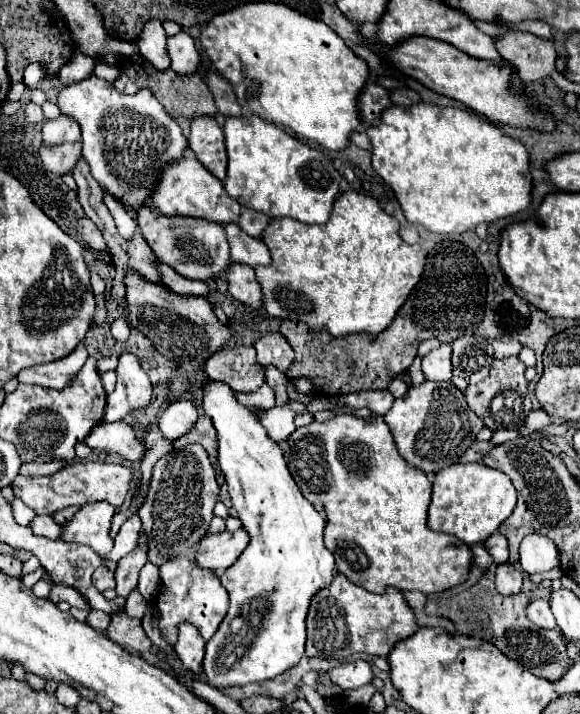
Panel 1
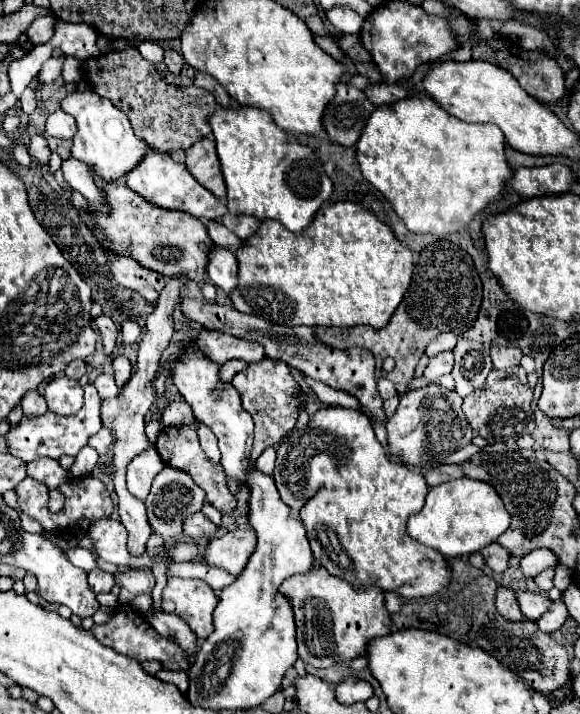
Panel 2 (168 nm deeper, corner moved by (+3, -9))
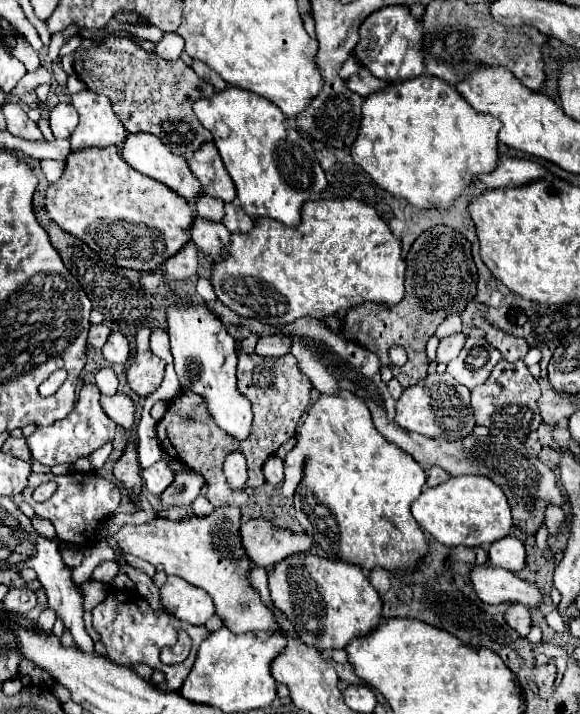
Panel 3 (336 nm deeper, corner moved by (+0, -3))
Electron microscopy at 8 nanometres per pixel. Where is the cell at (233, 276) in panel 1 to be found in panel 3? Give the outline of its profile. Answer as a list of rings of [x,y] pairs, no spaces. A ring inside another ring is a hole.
[[[194,217],[190,235],[192,241],[198,245],[198,249],[210,257],[210,261],[226,253],[226,245],[230,243],[230,231],[222,223],[206,221],[200,217]]]

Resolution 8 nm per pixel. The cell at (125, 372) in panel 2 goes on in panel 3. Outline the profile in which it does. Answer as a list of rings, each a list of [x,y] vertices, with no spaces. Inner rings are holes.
[[[112,329],[112,333],[108,335],[106,345],[102,347],[102,355],[106,361],[116,363],[116,365],[124,365],[128,359],[130,347],[128,347],[128,339],[124,333],[120,333],[118,329]]]

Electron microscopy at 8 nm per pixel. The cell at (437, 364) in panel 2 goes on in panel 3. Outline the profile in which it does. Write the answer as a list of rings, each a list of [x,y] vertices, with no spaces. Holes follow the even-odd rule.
[[[456,333],[456,335],[440,339],[436,361],[438,363],[450,363],[452,359],[456,359],[460,349],[464,347],[464,341],[466,341],[466,333]]]

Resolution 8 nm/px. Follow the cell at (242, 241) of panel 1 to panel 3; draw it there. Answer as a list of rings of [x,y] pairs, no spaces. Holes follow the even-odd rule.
[[[204,193],[194,201],[194,209],[196,209],[196,215],[202,219],[222,221],[222,217],[224,217],[224,203],[218,201],[216,197],[210,197]]]

